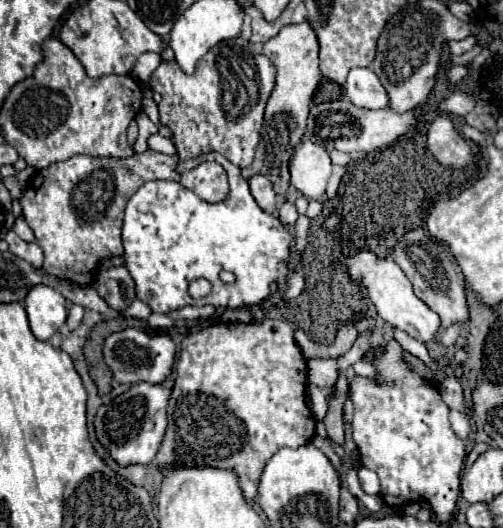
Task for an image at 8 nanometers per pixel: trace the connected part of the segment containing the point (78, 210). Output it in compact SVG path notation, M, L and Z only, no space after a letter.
M145 150L143 154L135 154L135 156L123 158L123 160L121 160L121 158L91 158L91 156L81 156L81 154L79 154L79 156L73 156L73 158L65 160L65 162L55 162L55 164L47 166L47 168L39 170L37 176L29 182L27 190L23 192L23 196L21 196L21 206L23 206L23 216L25 216L27 224L29 224L31 230L35 232L35 242L39 244L39 248L41 248L43 254L45 254L43 270L45 270L47 274L53 274L53 276L61 278L61 280L69 280L69 282L79 284L79 286L89 286L91 280L95 278L95 272L97 272L97 266L99 266L101 260L105 260L107 256L121 256L121 254L123 254L123 242L121 242L123 210L125 210L125 206L127 206L131 194L135 194L135 190L139 190L139 186L143 186L143 184L149 182L149 180L173 180L173 182L175 182L175 180L179 178L179 174L175 172L177 162L179 162L177 156L165 156L165 154L159 154L159 152L155 152L155 150Z

